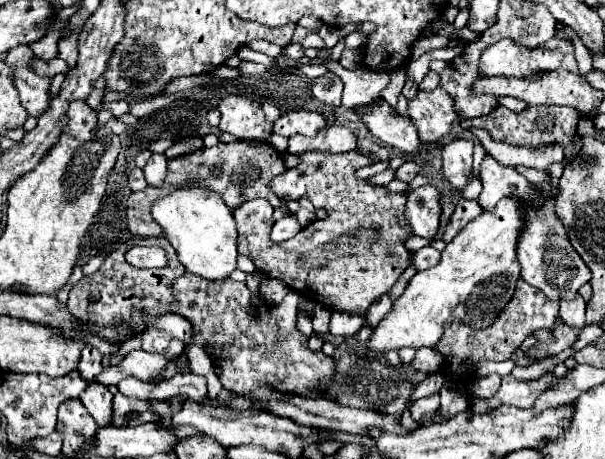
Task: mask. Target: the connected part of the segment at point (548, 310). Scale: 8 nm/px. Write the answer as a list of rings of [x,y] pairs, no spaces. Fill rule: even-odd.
[[[521,279],[519,289],[515,289],[515,299],[511,299],[511,303],[503,309],[503,315],[499,315],[499,319],[491,327],[483,331],[471,331],[471,327],[463,323],[451,323],[451,327],[445,329],[443,339],[437,343],[435,349],[443,355],[451,373],[459,373],[459,371],[465,373],[471,363],[477,363],[481,359],[489,359],[489,361],[509,359],[513,351],[521,345],[521,341],[533,335],[533,329],[543,329],[543,327],[553,329],[559,317],[557,313],[559,313],[559,303],[551,303],[551,299],[547,299],[541,291],[537,291],[535,287],[531,287]]]

